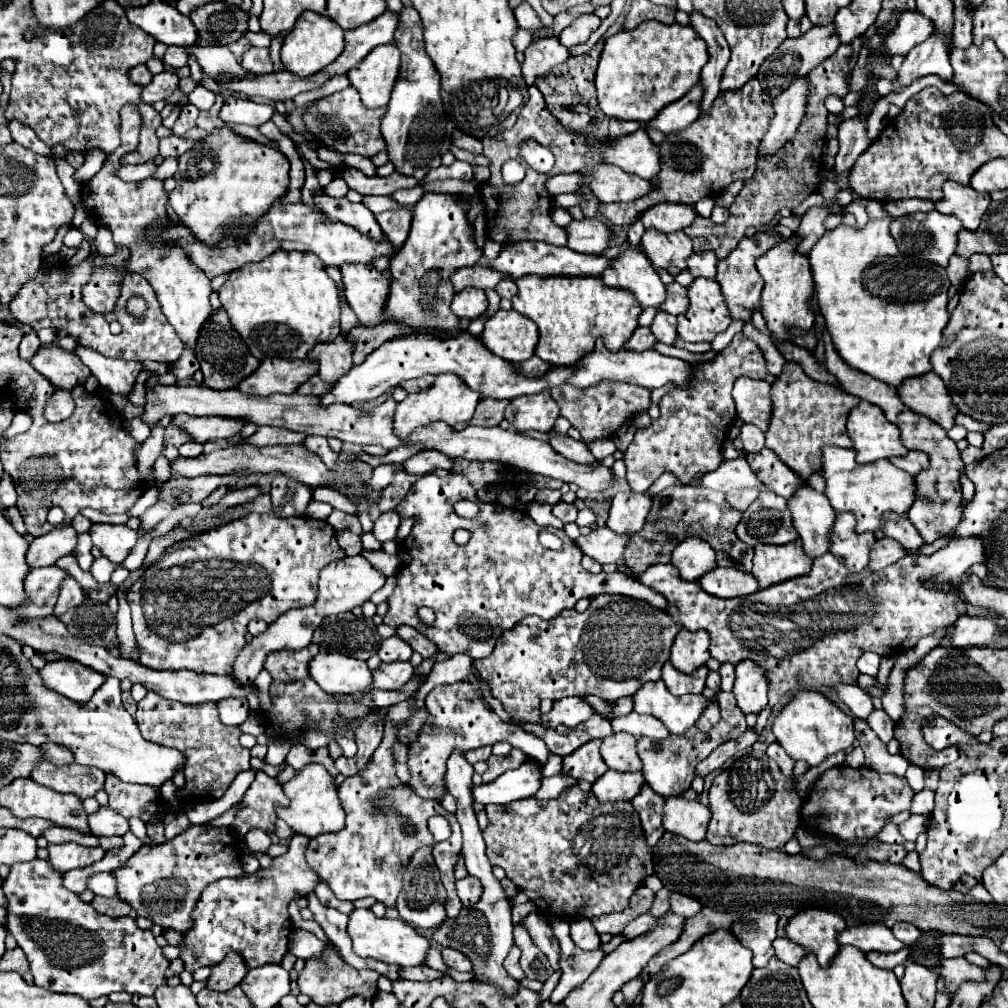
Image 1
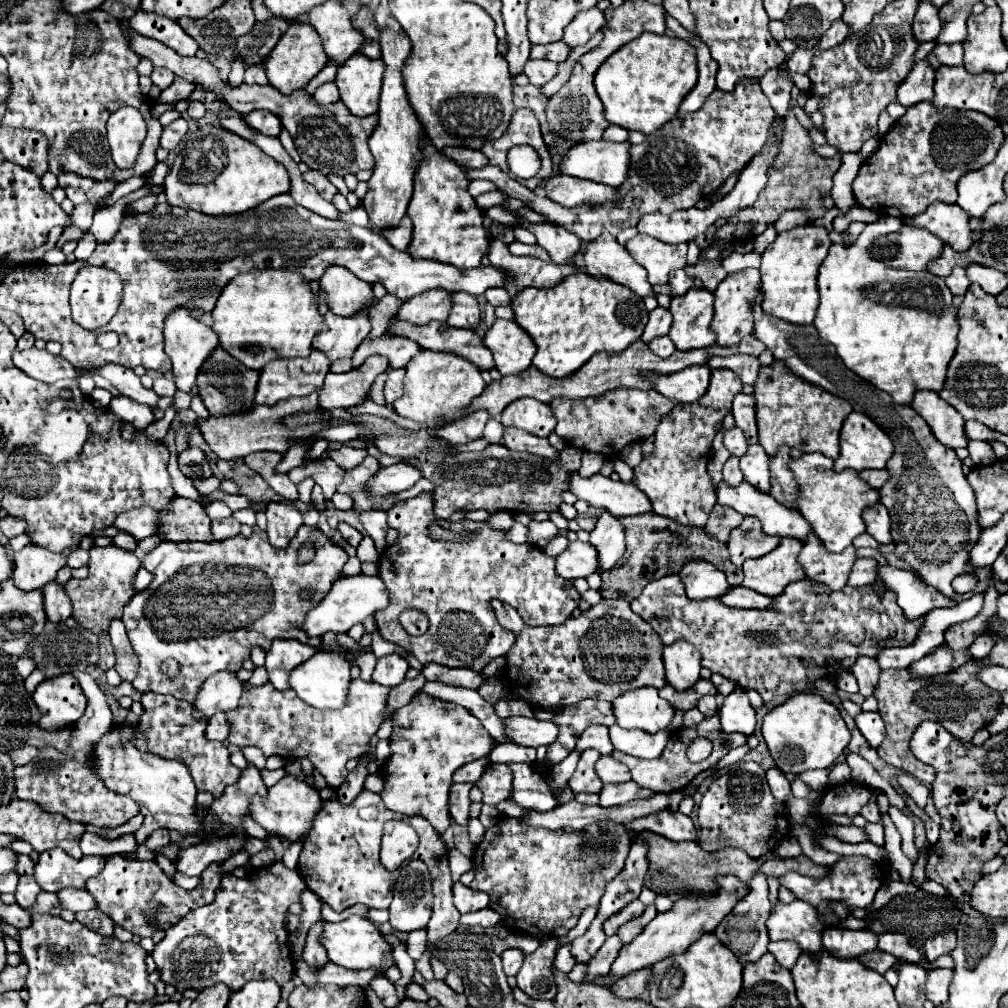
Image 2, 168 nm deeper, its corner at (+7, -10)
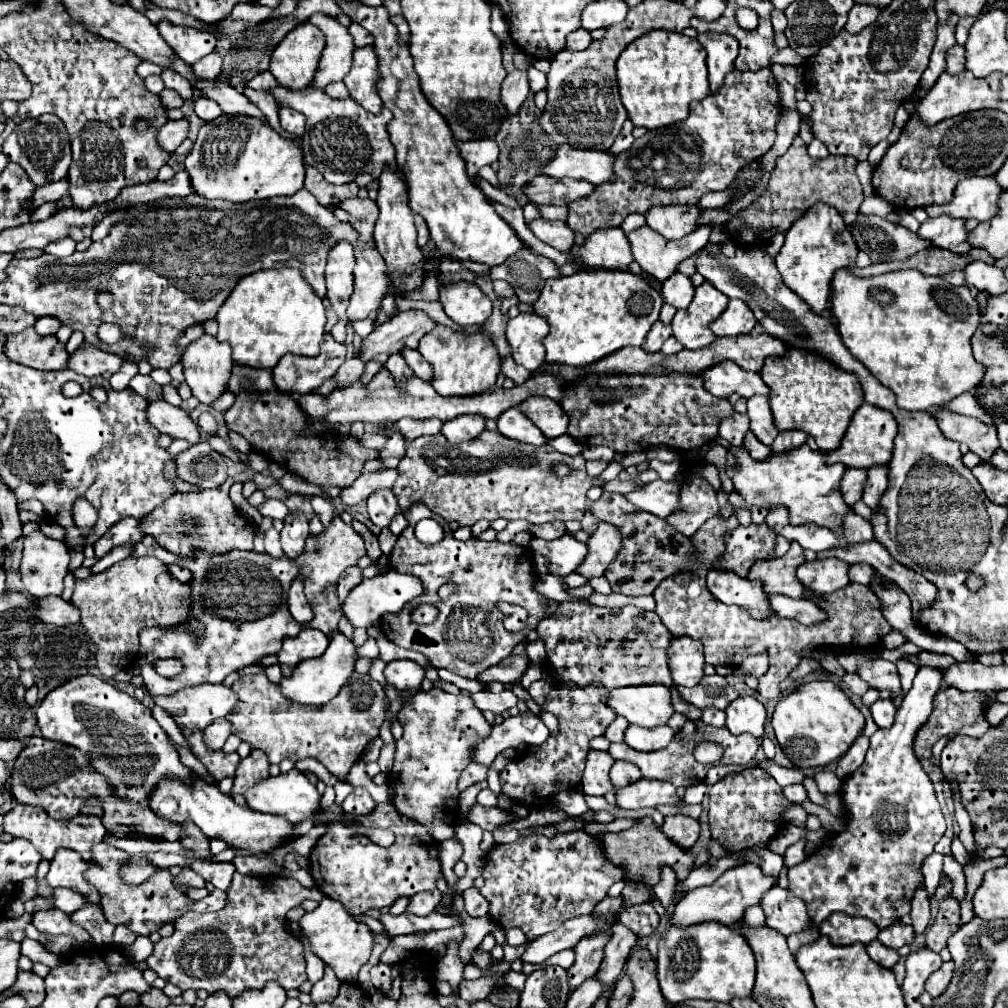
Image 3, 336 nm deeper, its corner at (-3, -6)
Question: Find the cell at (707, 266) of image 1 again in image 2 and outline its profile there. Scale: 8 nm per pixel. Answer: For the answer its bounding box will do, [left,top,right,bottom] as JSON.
[669,270,701,296]

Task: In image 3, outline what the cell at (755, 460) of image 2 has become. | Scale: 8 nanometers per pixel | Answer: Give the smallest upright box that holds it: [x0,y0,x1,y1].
[743,432,771,460]

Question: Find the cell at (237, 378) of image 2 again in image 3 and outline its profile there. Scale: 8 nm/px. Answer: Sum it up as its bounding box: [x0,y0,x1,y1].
[225,364,377,488]

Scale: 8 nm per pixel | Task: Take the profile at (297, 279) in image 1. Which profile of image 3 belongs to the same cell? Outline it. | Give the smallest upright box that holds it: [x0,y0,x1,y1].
[217,268,325,368]

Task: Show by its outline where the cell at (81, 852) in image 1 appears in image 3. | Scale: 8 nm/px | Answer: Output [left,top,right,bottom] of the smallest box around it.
[47,848,99,904]

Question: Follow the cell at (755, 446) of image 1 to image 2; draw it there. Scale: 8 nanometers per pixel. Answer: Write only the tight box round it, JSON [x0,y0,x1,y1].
[723,426,747,456]

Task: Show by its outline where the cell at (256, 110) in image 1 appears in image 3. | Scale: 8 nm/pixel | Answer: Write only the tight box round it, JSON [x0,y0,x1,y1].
[279,108,305,134]

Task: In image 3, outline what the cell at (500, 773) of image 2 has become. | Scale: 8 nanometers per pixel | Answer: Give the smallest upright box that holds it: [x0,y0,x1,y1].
[499,684,615,802]

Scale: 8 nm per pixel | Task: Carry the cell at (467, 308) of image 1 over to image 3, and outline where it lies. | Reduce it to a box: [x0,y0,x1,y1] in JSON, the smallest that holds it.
[439,282,491,326]

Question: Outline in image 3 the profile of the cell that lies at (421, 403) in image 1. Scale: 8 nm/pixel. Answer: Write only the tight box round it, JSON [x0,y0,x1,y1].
[417,326,501,396]

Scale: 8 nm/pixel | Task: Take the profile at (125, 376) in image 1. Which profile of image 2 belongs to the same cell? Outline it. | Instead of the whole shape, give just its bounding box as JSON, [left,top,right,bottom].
[109,396,155,430]

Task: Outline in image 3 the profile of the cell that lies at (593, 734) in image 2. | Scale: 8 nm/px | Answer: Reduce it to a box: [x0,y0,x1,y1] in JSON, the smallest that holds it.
[603,716,629,742]

